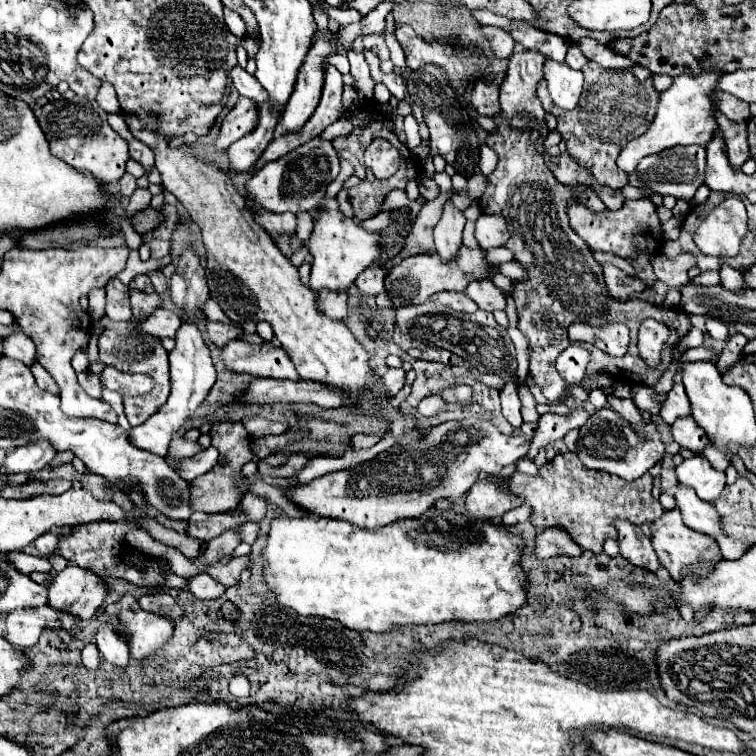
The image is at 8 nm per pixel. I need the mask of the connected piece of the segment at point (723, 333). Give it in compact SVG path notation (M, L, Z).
M709 318L706 321L706 331L714 339L724 340L728 338L728 324Z

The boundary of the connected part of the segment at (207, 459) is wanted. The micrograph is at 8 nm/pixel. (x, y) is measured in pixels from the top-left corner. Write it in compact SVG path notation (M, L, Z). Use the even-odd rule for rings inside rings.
M208 447L190 459L180 459L178 463L174 463L174 467L178 475L182 475L188 483L192 483L196 477L208 473L216 463L218 463L218 451L214 447Z

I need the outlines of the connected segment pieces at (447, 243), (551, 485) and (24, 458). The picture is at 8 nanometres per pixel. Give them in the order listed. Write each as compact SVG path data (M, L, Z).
M448 199L442 209L442 217L440 217L438 225L434 227L434 243L436 243L438 255L442 257L444 263L456 257L456 251L462 245L464 223L466 223L466 219L464 219L462 211L456 209L452 205L452 201Z
M570 451L556 455L552 461L542 465L536 477L514 473L506 481L506 487L512 493L522 495L532 507L530 521L536 529L564 527L582 549L590 549L596 553L602 551L602 543L606 539L616 539L612 517L626 517L630 523L642 525L646 521L656 521L664 513L660 501L650 497L652 485L654 477L650 473L628 483L616 475L604 475L602 471L584 467L578 455Z
M36 441L28 443L24 447L18 447L14 453L6 457L6 467L12 473L22 473L22 471L40 471L44 469L52 457L56 455L56 449L50 445L50 441Z

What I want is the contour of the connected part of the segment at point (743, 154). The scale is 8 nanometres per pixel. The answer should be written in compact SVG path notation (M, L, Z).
M722 113L716 115L716 121L718 121L718 131L720 131L720 135L724 135L724 141L726 141L730 165L734 169L740 169L750 159L748 143L746 143L748 141L746 139L746 123L730 121Z

